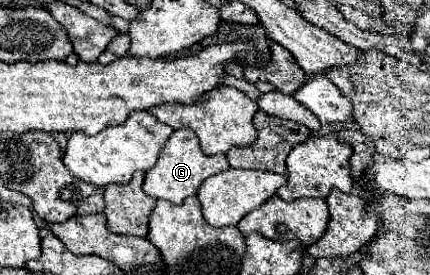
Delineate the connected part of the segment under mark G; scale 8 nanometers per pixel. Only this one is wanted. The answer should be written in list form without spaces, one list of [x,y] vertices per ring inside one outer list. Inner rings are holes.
[[[179,128],[175,130],[169,140],[165,142],[165,146],[159,152],[157,164],[145,172],[145,182],[143,182],[143,190],[145,194],[153,196],[153,198],[163,198],[163,200],[171,200],[173,204],[181,204],[187,196],[195,194],[199,190],[199,186],[213,174],[223,172],[229,168],[229,162],[223,154],[217,156],[205,156],[201,152],[199,146],[199,138],[193,134],[193,130],[189,128]]]

